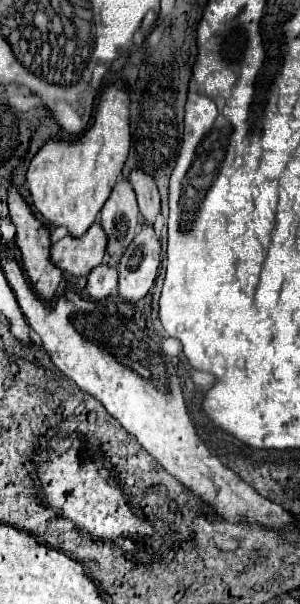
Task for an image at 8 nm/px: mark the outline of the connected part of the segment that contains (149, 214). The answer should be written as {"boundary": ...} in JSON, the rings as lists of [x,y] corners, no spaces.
{"boundary":[[[133,168],[129,174],[129,180],[133,184],[133,190],[137,194],[137,202],[139,202],[139,210],[141,210],[141,220],[153,224],[155,216],[159,212],[159,192],[157,192],[157,184],[153,180],[153,176],[145,174],[139,168]]]}

